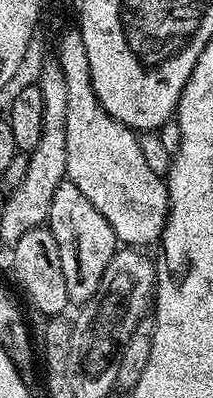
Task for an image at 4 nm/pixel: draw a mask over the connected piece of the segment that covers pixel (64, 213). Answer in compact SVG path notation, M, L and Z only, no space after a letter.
M62 181L59 189L55 189L55 197L51 197L51 213L47 224L49 232L55 237L55 245L59 245L59 265L63 265L63 277L67 281L67 293L69 302L73 305L84 305L91 297L95 297L95 289L99 289L99 281L103 281L103 273L111 261L111 257L119 249L117 235L107 225L107 217L75 189L75 185L68 181Z

